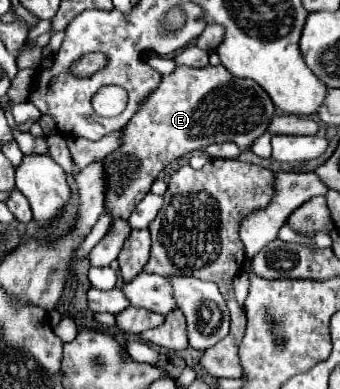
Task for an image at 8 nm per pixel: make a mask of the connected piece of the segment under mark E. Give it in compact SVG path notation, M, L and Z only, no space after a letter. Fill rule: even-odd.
M222 64L204 66L204 68L178 66L172 74L162 76L162 82L158 84L156 92L152 92L152 96L148 96L148 100L140 104L140 112L136 112L136 116L132 116L132 120L122 128L124 138L120 148L96 160L104 164L104 174L106 174L104 208L110 212L112 220L116 218L128 220L136 204L146 196L146 192L150 192L150 186L156 180L156 176L162 172L162 168L170 164L174 158L180 158L188 152L202 150L210 144L222 144L222 142L234 142L242 152L250 150L254 140L268 130L274 110L276 110L274 102L256 82L232 76Z

